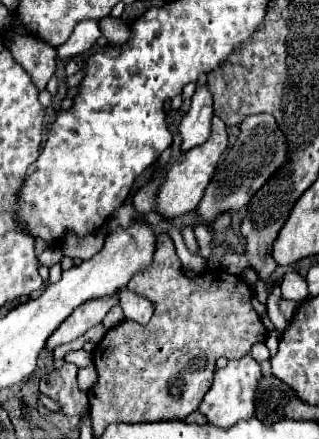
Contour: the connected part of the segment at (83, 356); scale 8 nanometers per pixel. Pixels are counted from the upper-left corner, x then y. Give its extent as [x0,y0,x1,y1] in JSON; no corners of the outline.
[65,349,92,368]

